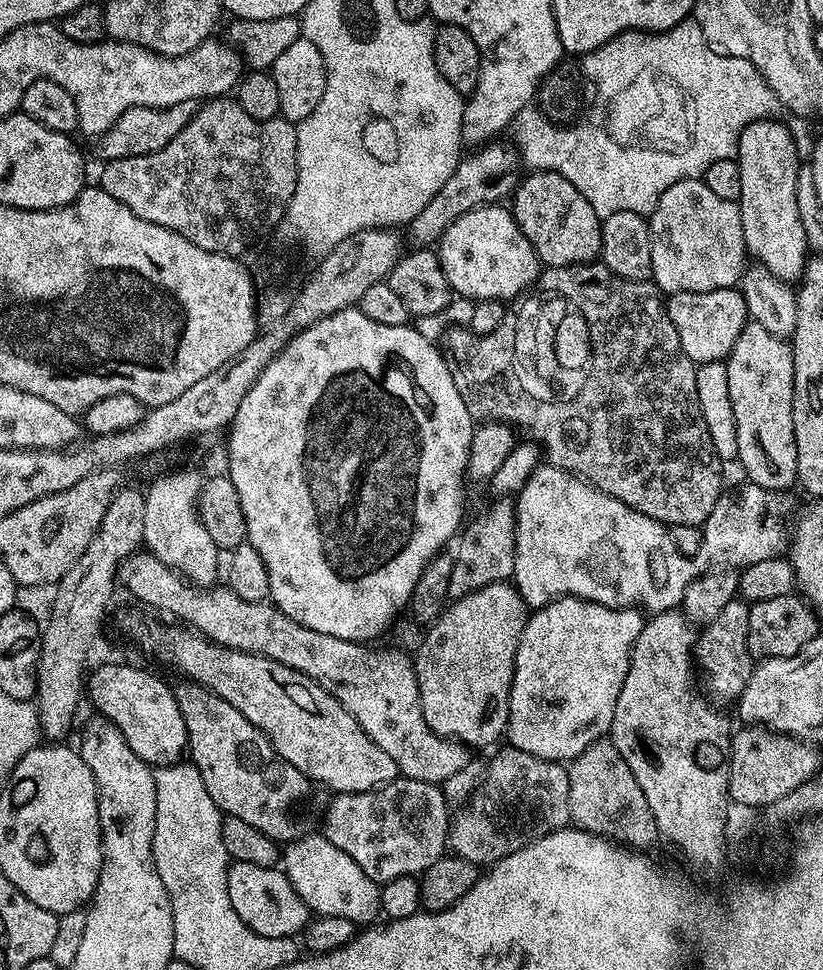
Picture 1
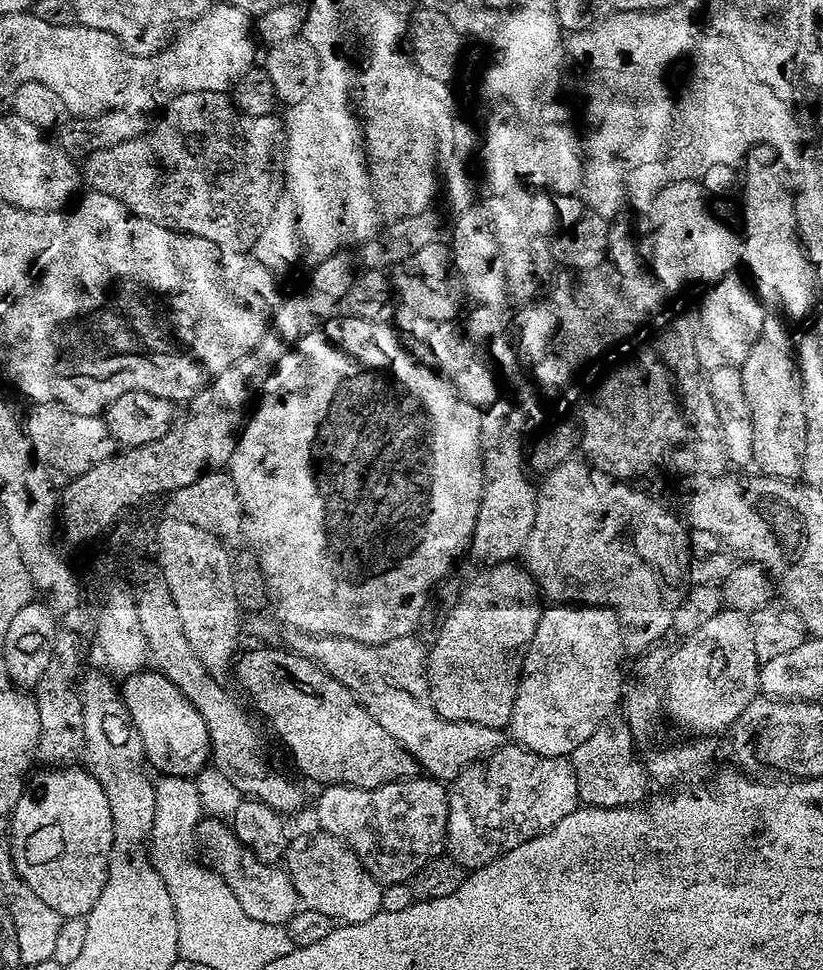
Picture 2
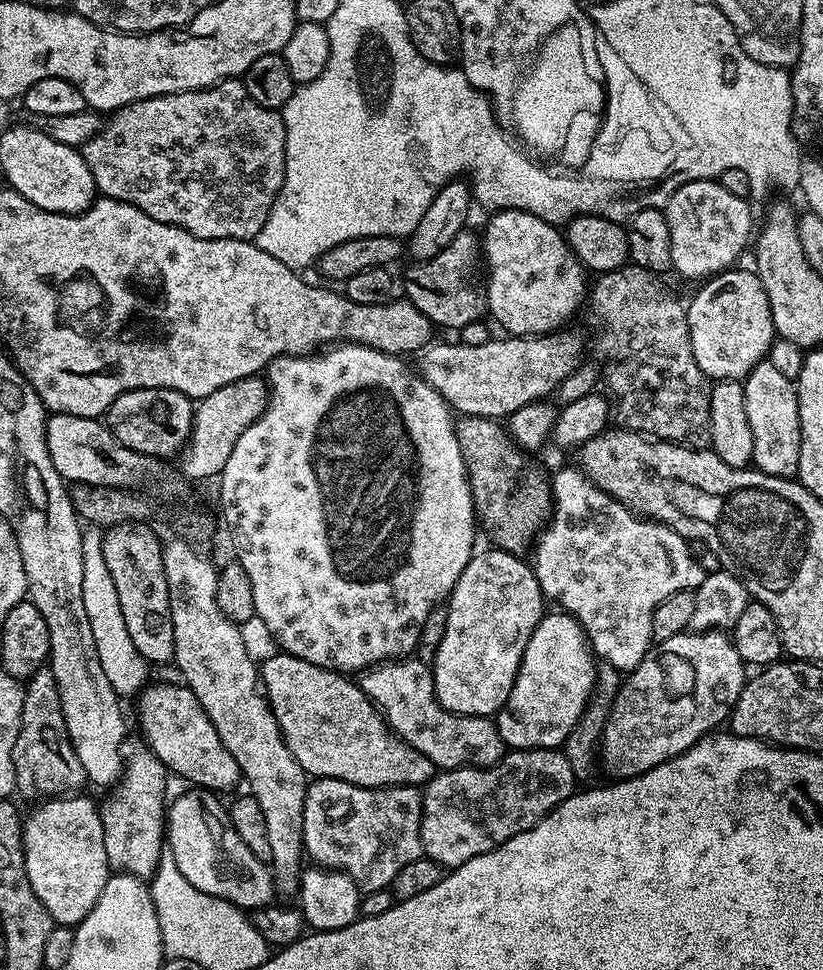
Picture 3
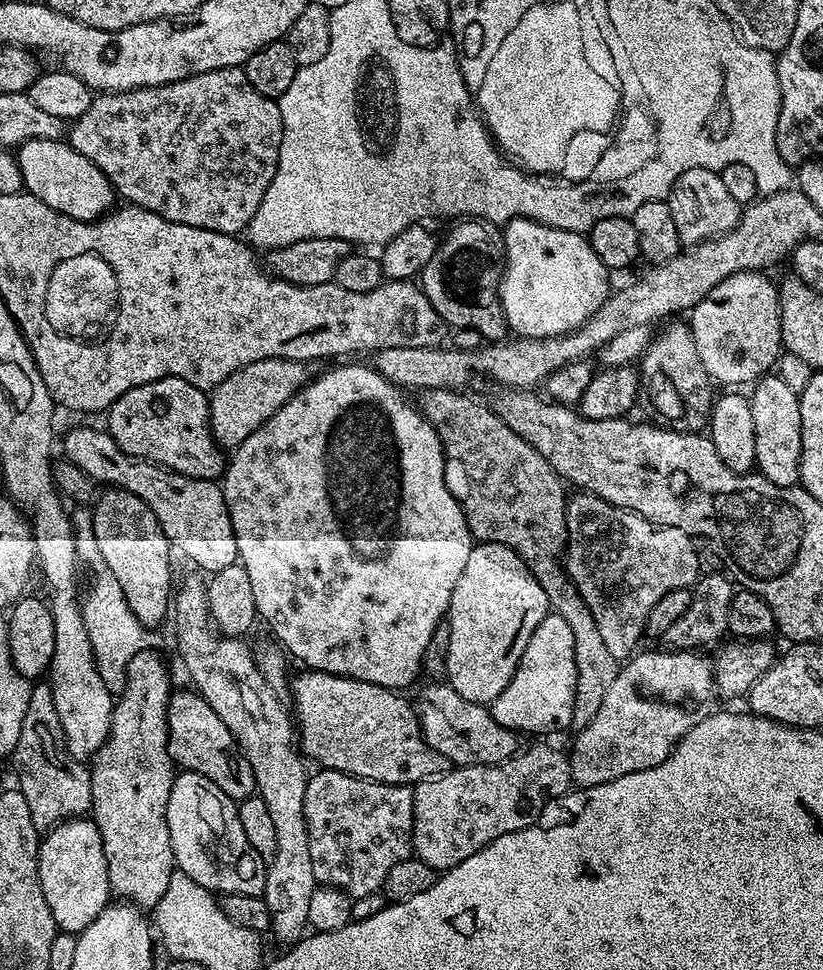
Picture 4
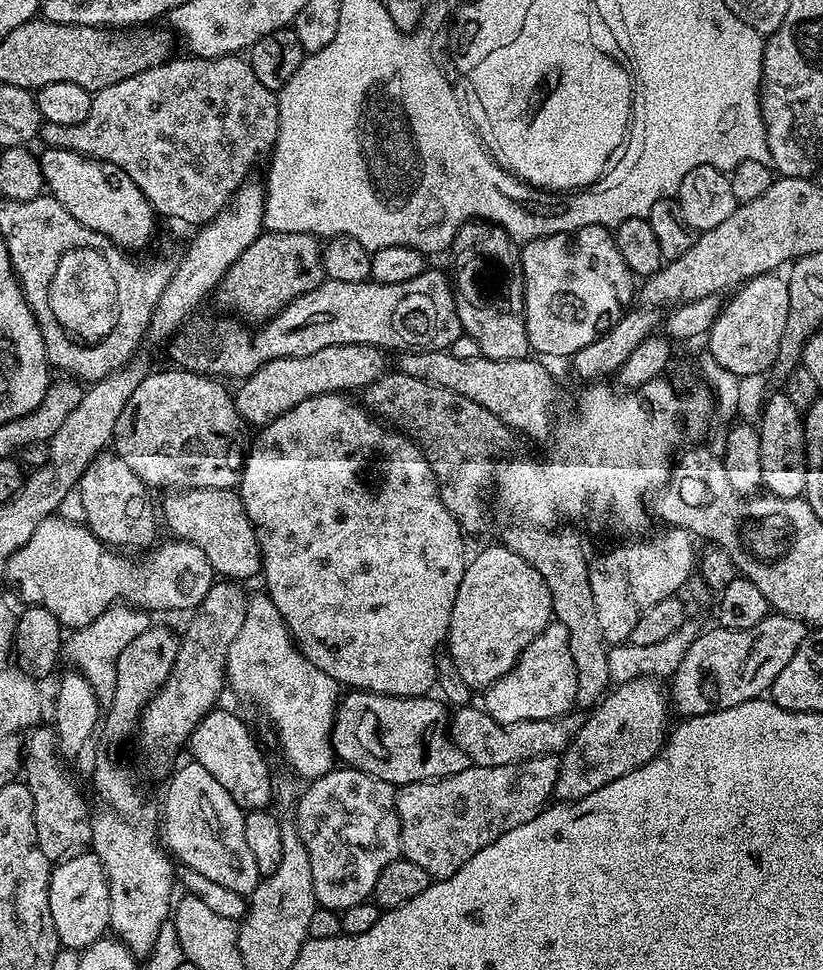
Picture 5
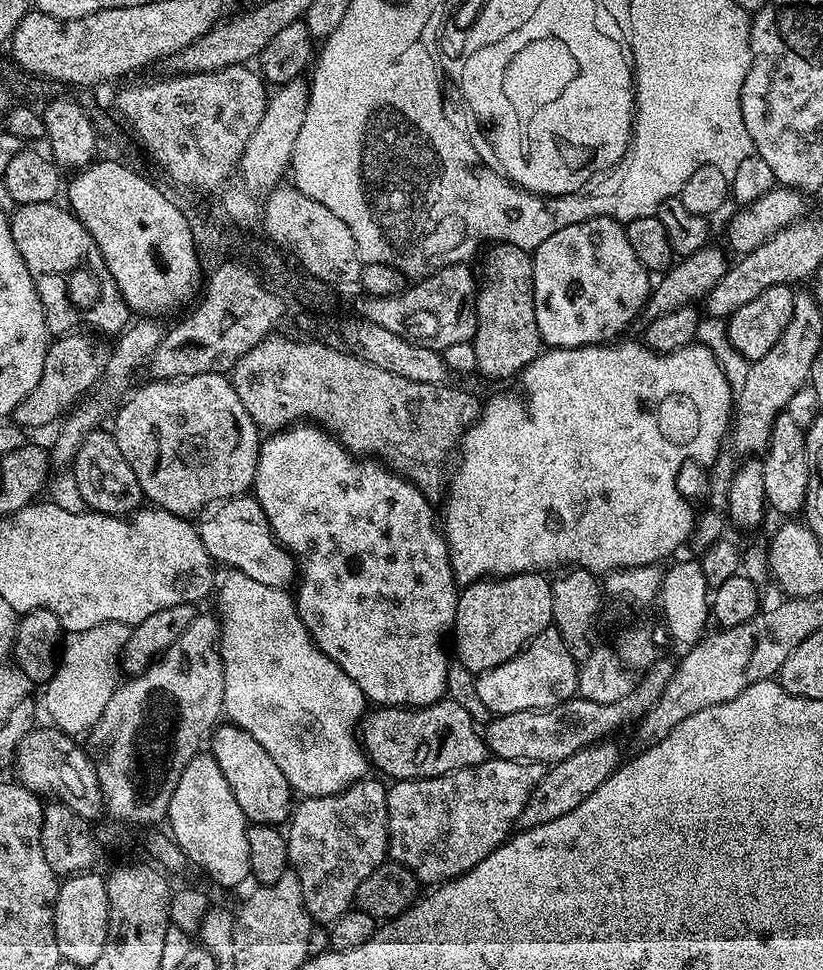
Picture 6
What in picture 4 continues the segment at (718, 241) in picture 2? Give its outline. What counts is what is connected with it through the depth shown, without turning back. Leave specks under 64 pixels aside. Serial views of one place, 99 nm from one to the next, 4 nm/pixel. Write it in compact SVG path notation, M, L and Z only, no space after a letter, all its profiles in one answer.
M709 168L686 170L672 187L667 202L670 214L674 214L674 224L678 226L678 238L684 246L703 244L705 240L715 240L726 234L738 223L742 211L742 206L727 192L719 172L711 172Z

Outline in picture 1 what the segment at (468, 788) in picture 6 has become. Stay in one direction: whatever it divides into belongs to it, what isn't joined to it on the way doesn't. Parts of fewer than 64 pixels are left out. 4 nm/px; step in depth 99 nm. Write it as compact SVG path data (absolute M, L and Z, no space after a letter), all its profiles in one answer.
M504 746L492 761L487 761L486 775L461 808L464 809L457 816L455 813L450 820L448 842L451 851L477 866L494 865L502 858L514 854L514 850L522 850L524 844L533 844L538 838L557 832L571 821L567 767L563 763L543 760L534 754L526 754L517 748Z

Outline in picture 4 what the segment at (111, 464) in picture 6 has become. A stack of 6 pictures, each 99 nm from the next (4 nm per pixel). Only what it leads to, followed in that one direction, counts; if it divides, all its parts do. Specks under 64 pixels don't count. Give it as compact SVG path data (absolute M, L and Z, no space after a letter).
M109 487L99 493L91 511L99 553L109 567L110 574L118 578L118 585L125 594L127 605L145 630L158 627L163 622L164 615L167 612L169 615L170 601L174 596L174 583L172 584L174 549L169 544L166 534L162 534L162 526L158 526L158 518L154 518L154 510L150 510L150 506L142 502L142 498L130 494L125 488Z

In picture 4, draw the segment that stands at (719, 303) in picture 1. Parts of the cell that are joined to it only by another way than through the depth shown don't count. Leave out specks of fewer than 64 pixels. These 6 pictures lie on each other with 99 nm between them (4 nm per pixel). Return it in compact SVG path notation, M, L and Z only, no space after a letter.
M763 271L739 272L726 278L698 302L690 319L702 365L709 379L717 385L751 385L775 369L782 351L780 290Z

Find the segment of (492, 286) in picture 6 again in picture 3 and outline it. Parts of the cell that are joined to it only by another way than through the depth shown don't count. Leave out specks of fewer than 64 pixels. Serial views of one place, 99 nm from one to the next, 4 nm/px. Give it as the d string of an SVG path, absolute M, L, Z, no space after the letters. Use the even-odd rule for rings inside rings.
M465 230L434 258L409 263L402 276L403 295L433 326L459 330L470 322L481 319L486 312L486 276L482 271L482 240L471 230ZM481 272L481 273L480 273Z

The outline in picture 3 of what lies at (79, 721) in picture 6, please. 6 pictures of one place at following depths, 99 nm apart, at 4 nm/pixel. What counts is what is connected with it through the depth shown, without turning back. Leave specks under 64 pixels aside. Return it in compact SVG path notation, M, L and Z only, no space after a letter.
M87 525L82 530L82 534L82 602L85 603L86 614L89 615L90 628L94 632L94 642L98 647L102 670L105 671L110 684L114 686L117 696L135 697L149 679L147 676L150 666L138 653L127 631L126 620L119 605L118 590L115 589L114 578L107 569L102 553L103 529L96 525Z

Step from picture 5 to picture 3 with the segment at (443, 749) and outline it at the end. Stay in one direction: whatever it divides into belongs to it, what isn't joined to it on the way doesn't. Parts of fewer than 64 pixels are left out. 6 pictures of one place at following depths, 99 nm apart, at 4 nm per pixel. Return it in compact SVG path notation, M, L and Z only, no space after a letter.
M280 650L277 653L277 656L270 657L265 664L259 665L260 683L290 754L294 754L298 766L302 766L309 777L338 778L342 782L363 788L395 788L423 786L436 775L436 765L389 728L379 708L360 689L355 679L333 672L330 668L314 666L314 662L306 662L289 652Z

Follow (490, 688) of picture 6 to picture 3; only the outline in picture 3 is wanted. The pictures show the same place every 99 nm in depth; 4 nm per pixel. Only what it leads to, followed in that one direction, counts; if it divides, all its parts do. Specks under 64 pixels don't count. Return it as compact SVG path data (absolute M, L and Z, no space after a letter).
M555 611L544 615L534 634L530 634L510 698L494 717L498 734L512 750L559 749L596 691L598 660L584 628L567 612Z

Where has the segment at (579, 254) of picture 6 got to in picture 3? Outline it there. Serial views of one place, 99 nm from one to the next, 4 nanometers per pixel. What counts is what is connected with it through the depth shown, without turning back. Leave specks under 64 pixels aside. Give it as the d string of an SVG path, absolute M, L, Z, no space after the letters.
M506 208L491 213L482 231L482 256L486 261L486 308L512 336L530 337L557 331L586 300L586 269L570 250L565 233L529 212Z

